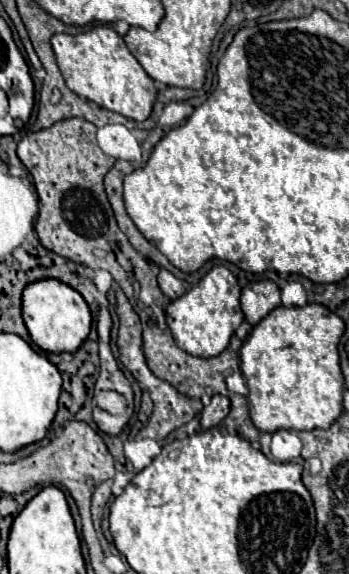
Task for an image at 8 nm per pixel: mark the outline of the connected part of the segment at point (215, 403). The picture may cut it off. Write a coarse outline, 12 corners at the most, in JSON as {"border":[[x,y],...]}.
{"border":[[215,394],[201,412],[201,426],[211,428],[229,414],[229,398]]}

